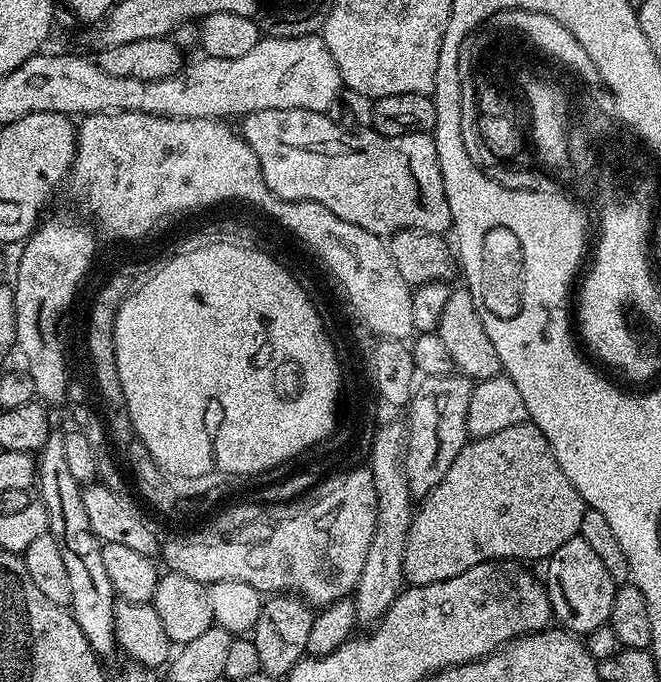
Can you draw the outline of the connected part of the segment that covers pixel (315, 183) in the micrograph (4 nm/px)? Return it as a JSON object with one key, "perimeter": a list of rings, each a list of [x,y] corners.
{"perimeter":[[[275,108],[274,110],[258,110],[243,117],[244,133],[242,139],[254,150],[254,154],[260,163],[260,169],[264,175],[266,186],[274,195],[282,200],[313,200],[322,206],[329,208],[338,218],[350,222],[354,226],[362,226],[362,230],[370,230],[375,236],[387,237],[394,232],[400,232],[403,228],[410,228],[413,232],[434,232],[444,234],[452,227],[452,215],[450,214],[450,202],[446,202],[446,190],[442,182],[442,170],[438,166],[438,154],[440,153],[437,141],[426,132],[411,132],[401,136],[380,136],[376,132],[369,131],[364,134],[357,144],[351,144],[344,137],[344,132],[331,120],[331,115],[322,112],[311,112],[301,108]]]}

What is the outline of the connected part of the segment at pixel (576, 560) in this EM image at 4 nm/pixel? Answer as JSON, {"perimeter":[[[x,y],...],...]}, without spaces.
{"perimeter":[[[575,536],[570,542],[558,546],[558,550],[554,550],[554,554],[548,557],[546,567],[548,567],[546,587],[552,603],[552,615],[557,621],[561,620],[565,624],[561,625],[569,633],[586,634],[608,623],[618,584],[610,578],[598,554],[594,554],[594,550],[586,546],[581,536]]]}

